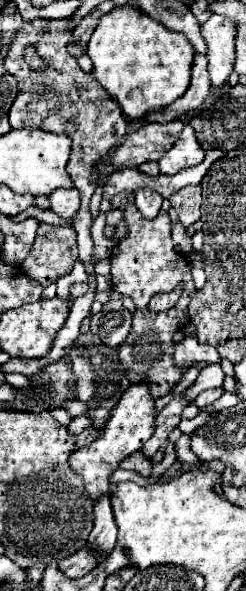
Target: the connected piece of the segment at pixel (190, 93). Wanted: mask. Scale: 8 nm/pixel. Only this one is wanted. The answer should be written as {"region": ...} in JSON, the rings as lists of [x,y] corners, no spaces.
{"region":[[[196,53],[194,55],[194,63],[192,63],[192,83],[186,91],[186,95],[182,95],[182,99],[178,99],[176,103],[172,103],[170,109],[164,109],[156,115],[150,115],[144,121],[158,121],[158,123],[168,123],[172,119],[180,119],[186,117],[194,111],[198,111],[204,103],[204,99],[208,97],[210,91],[210,83],[208,83],[208,71],[206,71],[206,55]]]}

